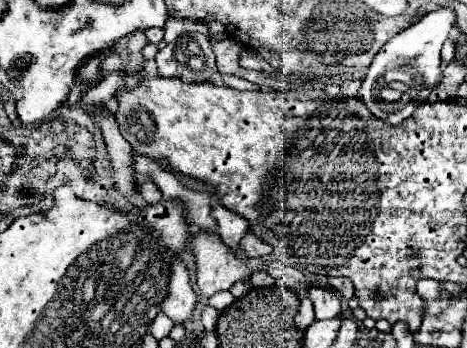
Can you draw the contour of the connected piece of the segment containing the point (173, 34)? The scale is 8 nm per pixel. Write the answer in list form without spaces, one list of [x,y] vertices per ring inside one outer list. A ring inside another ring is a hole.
[[[168,17],[166,25],[164,25],[164,41],[170,43],[174,41],[176,37],[180,37],[184,31],[198,31],[198,33],[204,33],[206,37],[210,37],[210,27],[208,25],[198,25],[196,19],[174,19],[174,17]]]

